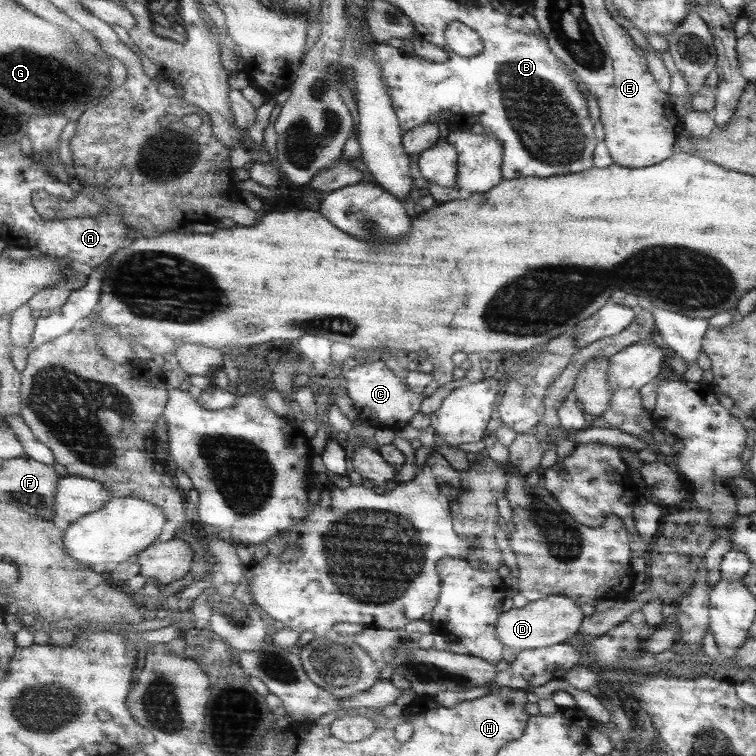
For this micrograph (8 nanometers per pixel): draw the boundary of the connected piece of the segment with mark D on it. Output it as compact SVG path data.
M550 595L527 602L523 608L506 605L494 624L494 636L497 642L505 646L505 649L511 650L513 654L517 654L523 650L543 648L571 640L584 616L570 599L559 595Z

